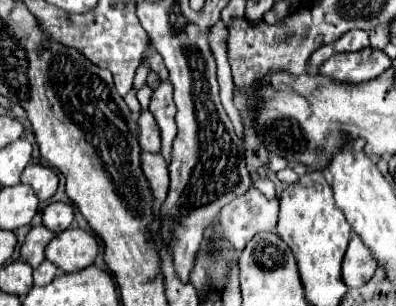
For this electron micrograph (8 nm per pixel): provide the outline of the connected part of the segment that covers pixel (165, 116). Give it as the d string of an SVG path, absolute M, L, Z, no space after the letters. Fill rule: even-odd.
M160 83L160 87L154 91L150 101L150 113L156 117L158 127L162 131L162 149L160 153L170 161L172 153L172 141L176 137L176 123L174 123L174 99L172 99L172 83Z

